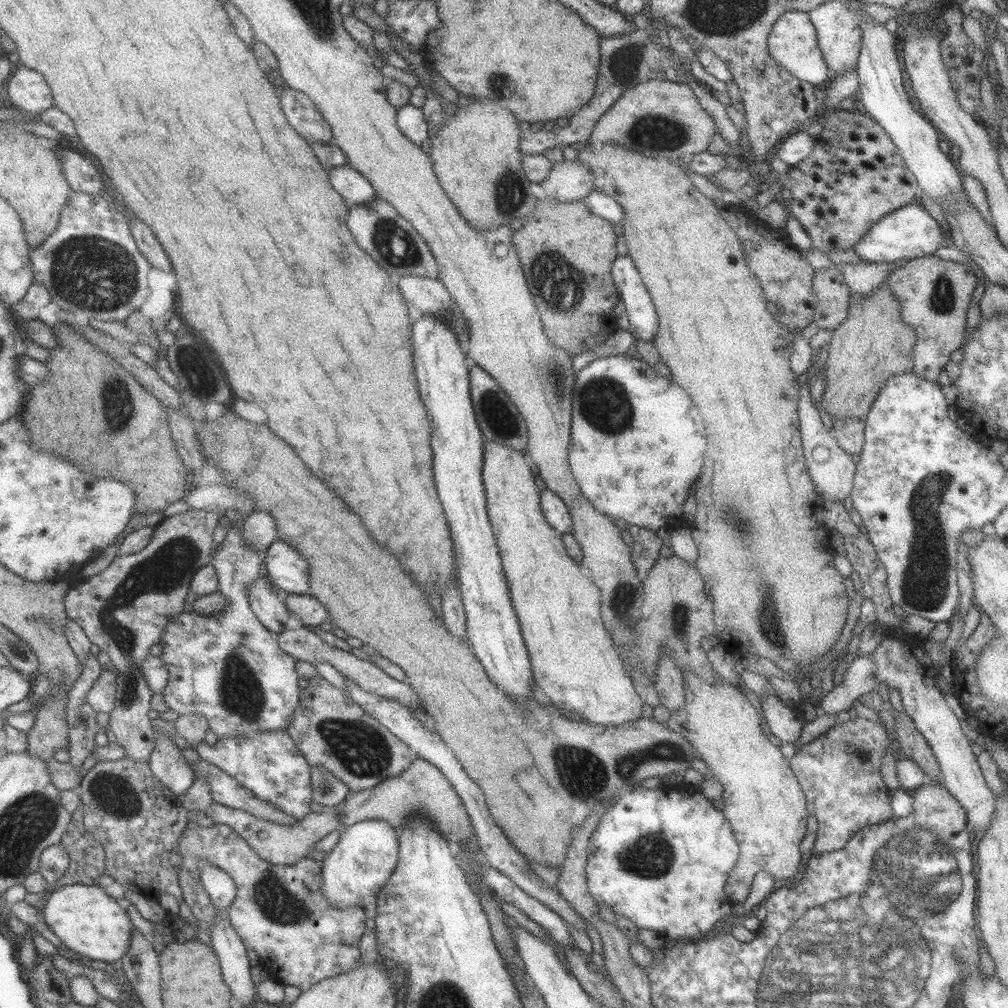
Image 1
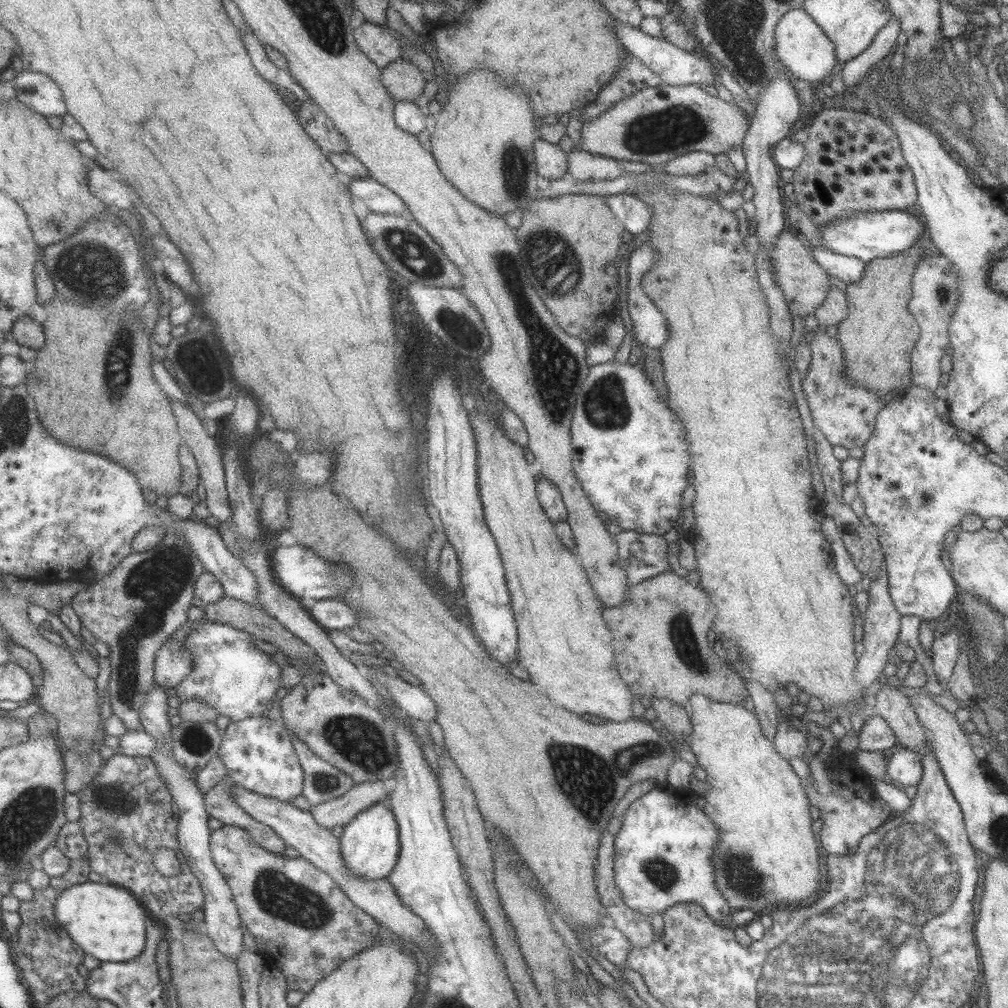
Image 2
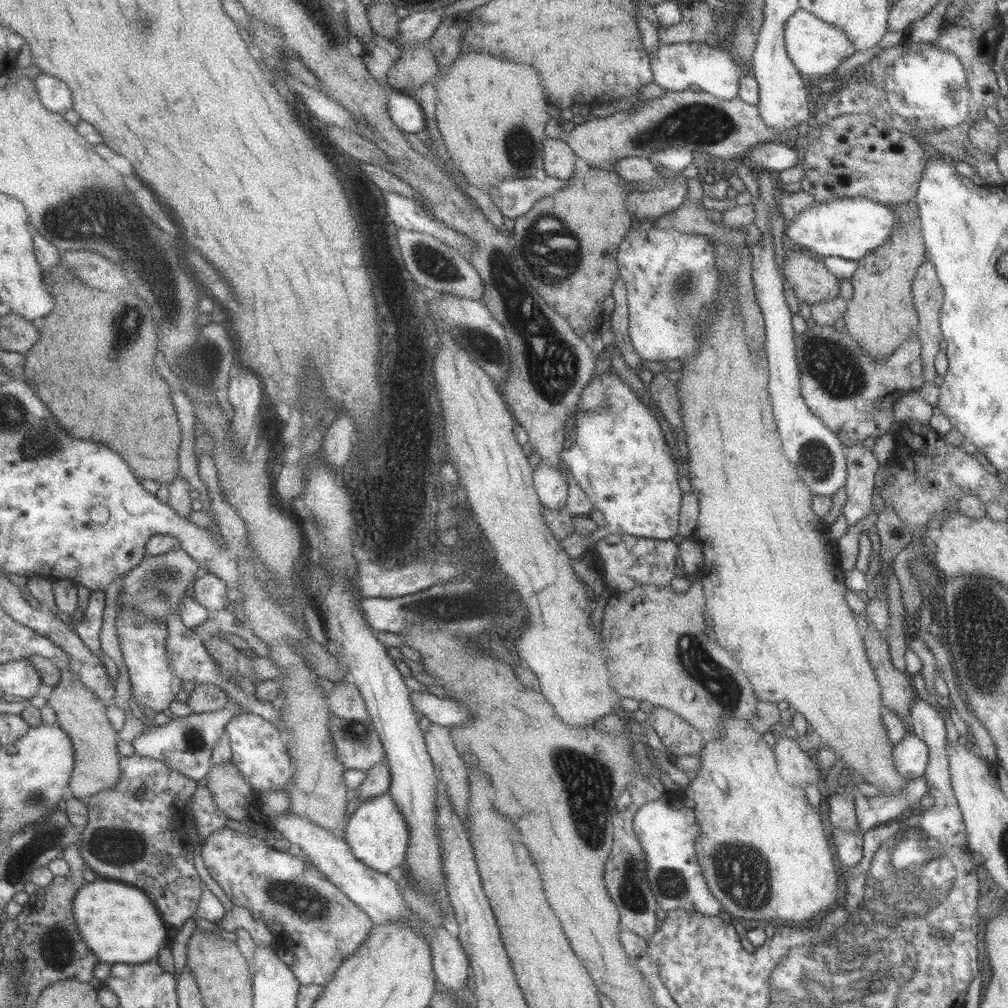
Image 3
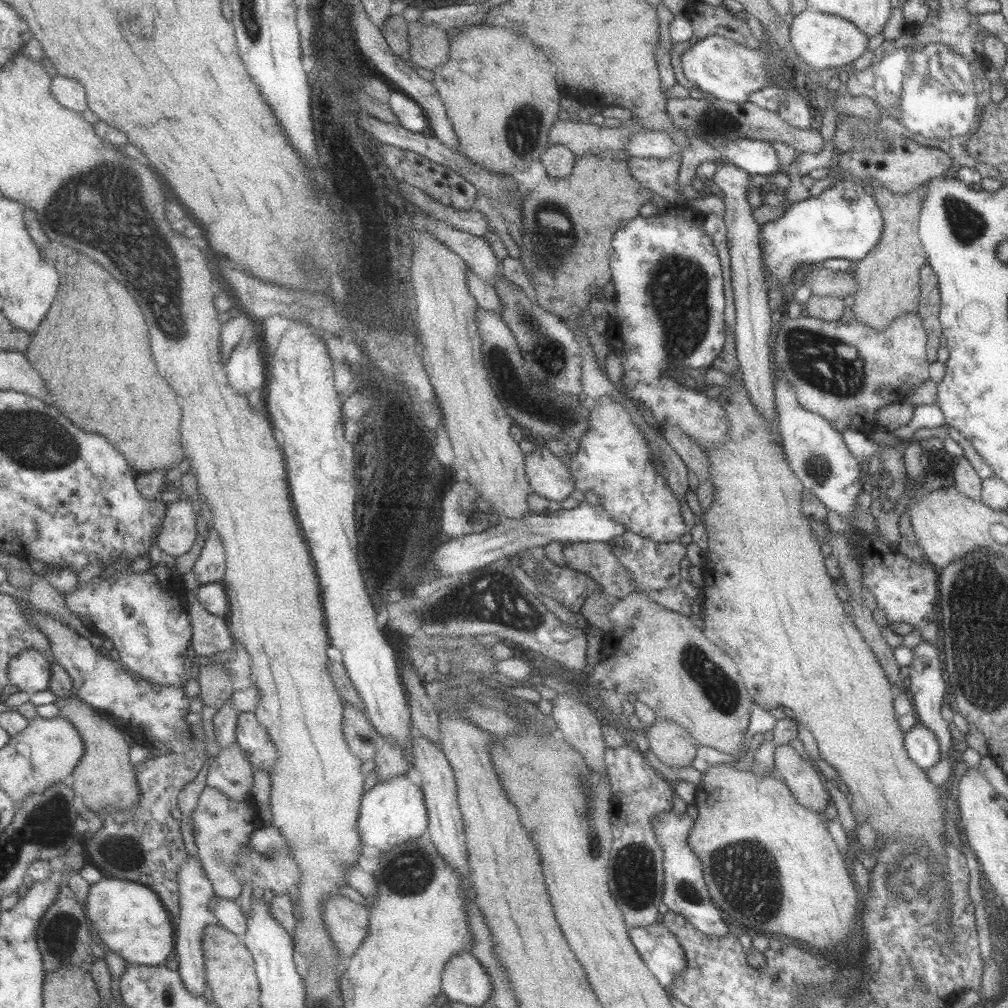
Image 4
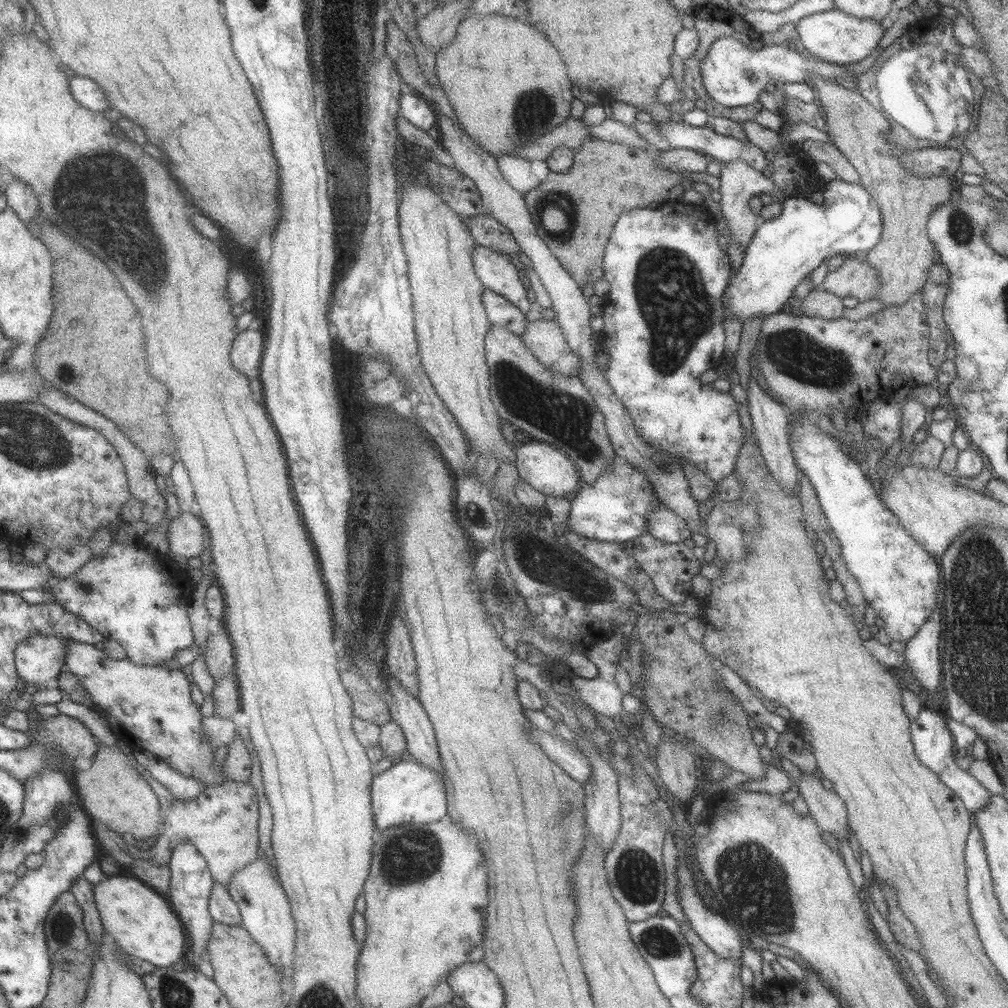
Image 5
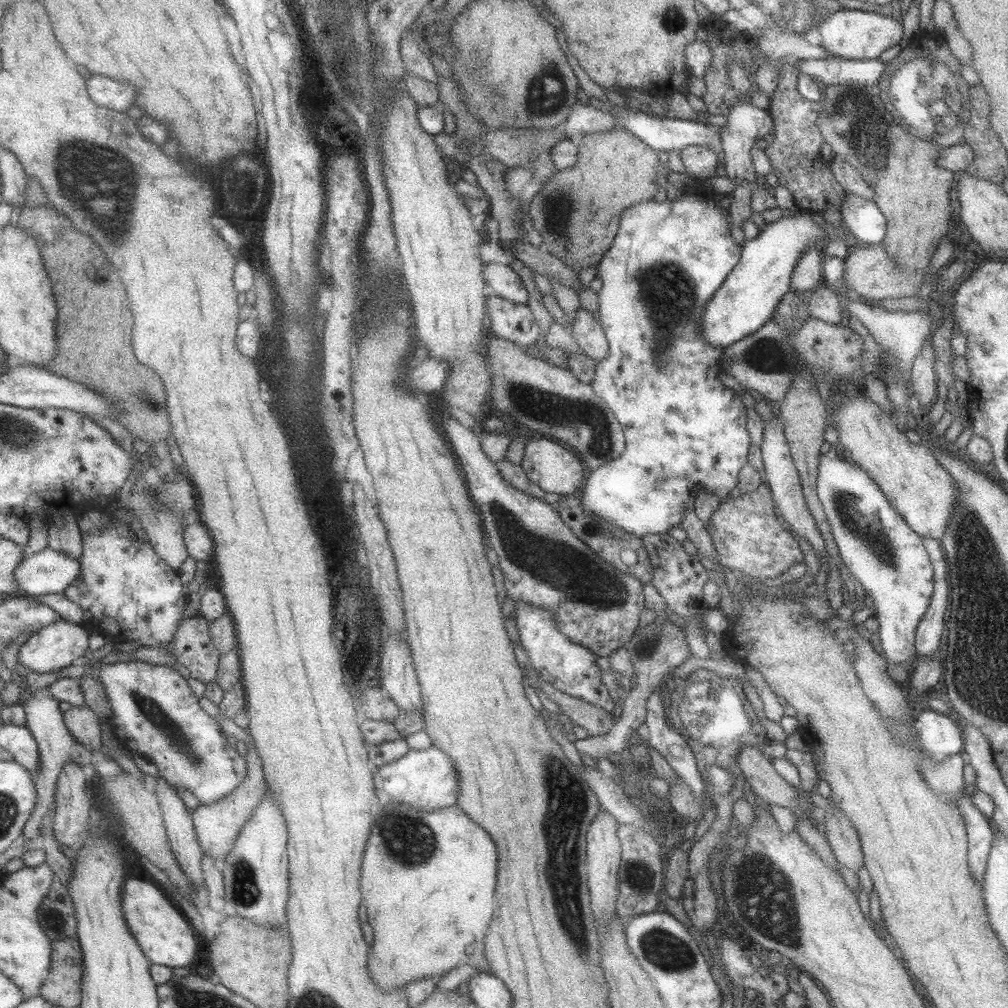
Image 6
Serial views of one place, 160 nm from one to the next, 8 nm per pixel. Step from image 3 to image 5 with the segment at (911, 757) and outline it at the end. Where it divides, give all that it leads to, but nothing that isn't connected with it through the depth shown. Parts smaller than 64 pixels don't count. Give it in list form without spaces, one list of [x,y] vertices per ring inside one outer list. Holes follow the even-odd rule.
[[[923,708],[915,717],[915,720],[910,721],[909,732],[913,745],[913,753],[915,753],[917,761],[925,769],[934,772],[937,778],[962,800],[964,807],[968,811],[973,813],[977,809],[983,808],[989,800],[991,793],[971,776],[971,774],[957,767],[954,751],[958,750],[954,746],[953,737],[947,728],[945,715],[939,711],[931,710],[931,708]]]

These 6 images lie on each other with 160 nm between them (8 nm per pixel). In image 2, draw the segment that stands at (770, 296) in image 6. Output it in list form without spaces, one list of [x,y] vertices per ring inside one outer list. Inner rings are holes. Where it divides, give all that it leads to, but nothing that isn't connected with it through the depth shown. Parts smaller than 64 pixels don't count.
[[[911,209],[855,213],[843,221],[819,226],[819,230],[823,248],[843,256],[854,256],[866,263],[908,250],[916,240],[927,243],[926,226]]]

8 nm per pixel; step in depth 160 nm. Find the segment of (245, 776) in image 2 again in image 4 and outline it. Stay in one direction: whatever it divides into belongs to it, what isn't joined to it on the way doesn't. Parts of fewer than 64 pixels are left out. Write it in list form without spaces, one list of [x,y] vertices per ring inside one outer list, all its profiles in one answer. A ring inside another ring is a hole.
[[[253,711],[240,713],[237,717],[236,744],[241,749],[241,755],[251,763],[254,772],[265,770],[269,773],[277,759],[276,746]]]

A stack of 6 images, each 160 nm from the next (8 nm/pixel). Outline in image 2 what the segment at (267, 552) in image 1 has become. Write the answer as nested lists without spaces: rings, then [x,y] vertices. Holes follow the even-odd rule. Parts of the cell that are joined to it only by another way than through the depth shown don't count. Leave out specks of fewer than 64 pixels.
[[[301,545],[270,548],[269,561],[274,577],[282,588],[306,603],[335,598],[350,585],[350,576],[344,566],[334,566]]]

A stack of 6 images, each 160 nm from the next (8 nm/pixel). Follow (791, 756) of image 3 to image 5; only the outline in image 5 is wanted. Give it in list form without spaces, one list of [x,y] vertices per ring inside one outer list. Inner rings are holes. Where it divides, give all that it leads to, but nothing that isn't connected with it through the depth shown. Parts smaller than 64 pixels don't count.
[[[801,772],[798,781],[793,784],[803,799],[808,814],[822,831],[833,834],[839,840],[847,840],[848,826],[844,801],[834,791],[826,790],[819,781],[818,774],[808,775]]]

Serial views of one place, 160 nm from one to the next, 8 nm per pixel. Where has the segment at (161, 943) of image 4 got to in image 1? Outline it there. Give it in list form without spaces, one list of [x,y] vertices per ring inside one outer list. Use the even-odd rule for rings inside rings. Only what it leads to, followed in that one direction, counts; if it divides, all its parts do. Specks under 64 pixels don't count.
[[[66,884],[56,888],[41,911],[52,932],[71,950],[93,960],[119,965],[131,946],[132,928],[127,904],[111,898],[97,885]]]

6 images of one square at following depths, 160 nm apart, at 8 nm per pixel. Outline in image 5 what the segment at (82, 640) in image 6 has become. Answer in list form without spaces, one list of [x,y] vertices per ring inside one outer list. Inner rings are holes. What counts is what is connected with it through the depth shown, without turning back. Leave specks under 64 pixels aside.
[[[37,636],[23,641],[16,651],[16,666],[22,683],[40,687],[49,680],[58,679],[66,669],[69,639],[55,636]]]

